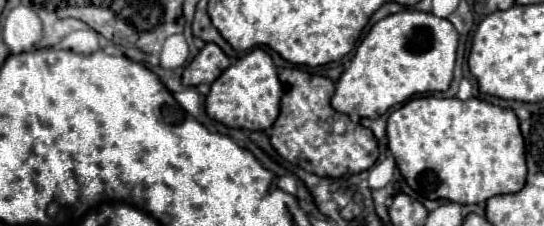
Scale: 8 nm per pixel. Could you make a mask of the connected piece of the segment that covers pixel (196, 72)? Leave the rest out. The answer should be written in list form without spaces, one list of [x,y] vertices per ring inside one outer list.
[[[206,43],[204,49],[184,67],[182,83],[188,87],[196,87],[200,83],[214,83],[224,69],[230,67],[230,59],[216,43]]]

